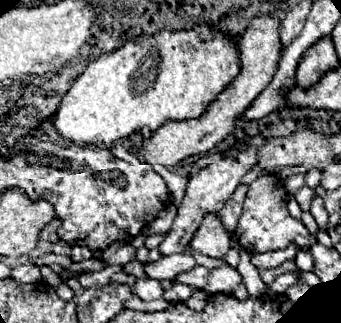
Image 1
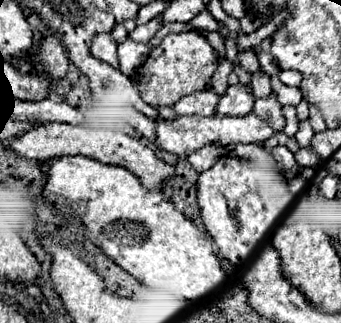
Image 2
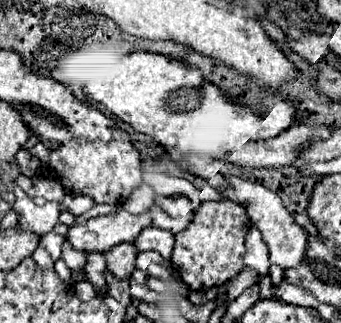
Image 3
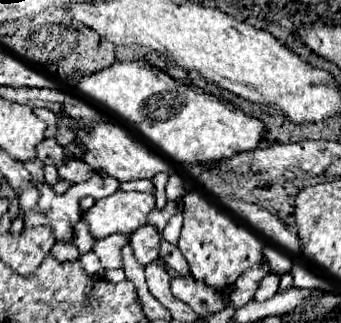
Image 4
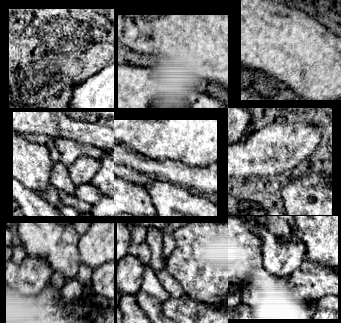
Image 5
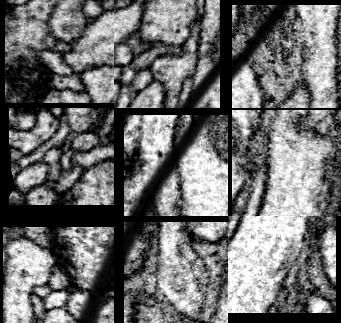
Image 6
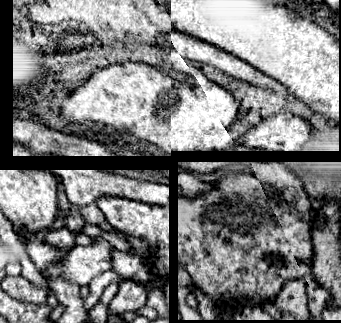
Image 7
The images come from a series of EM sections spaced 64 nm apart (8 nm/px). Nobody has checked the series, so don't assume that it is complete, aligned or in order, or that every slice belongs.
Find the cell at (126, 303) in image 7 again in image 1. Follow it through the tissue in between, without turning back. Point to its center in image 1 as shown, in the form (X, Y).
(213, 239)

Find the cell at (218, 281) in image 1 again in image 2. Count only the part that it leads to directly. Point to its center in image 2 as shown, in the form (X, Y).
(249, 61)

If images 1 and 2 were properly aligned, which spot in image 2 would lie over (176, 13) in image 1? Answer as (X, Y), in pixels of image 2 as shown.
(46, 234)

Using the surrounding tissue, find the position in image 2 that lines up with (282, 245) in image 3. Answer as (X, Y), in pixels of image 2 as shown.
(105, 47)

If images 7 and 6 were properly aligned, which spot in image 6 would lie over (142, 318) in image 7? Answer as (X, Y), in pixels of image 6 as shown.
(54, 125)

